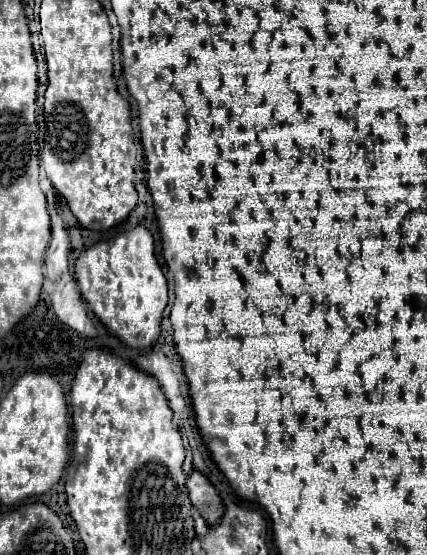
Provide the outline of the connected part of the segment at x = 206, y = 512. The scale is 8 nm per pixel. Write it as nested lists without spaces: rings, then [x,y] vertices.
[[[193,469],[187,479],[187,491],[189,491],[191,503],[199,509],[201,517],[209,525],[215,525],[221,519],[225,509],[223,509],[221,497],[217,495],[217,489],[211,485],[211,481],[201,471]]]

